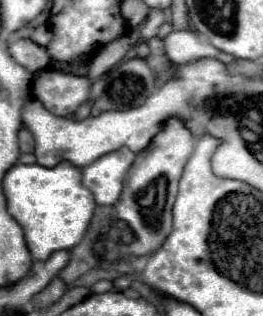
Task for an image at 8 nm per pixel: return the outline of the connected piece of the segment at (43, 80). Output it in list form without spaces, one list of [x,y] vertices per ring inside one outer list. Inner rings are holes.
[[[41,71],[33,83],[33,95],[59,117],[73,117],[77,107],[89,99],[91,81],[59,71]]]

